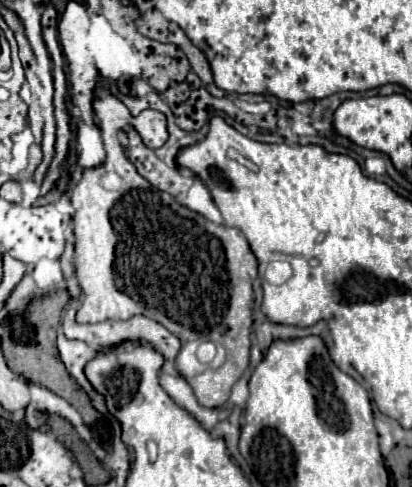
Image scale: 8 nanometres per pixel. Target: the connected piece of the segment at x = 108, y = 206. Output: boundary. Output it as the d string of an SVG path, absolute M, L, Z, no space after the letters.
M113 94L95 96L93 112L97 126L101 130L105 160L95 168L83 170L79 182L73 188L71 204L75 208L75 274L79 286L83 288L83 300L77 310L75 322L101 322L107 318L127 320L135 314L149 316L171 330L181 342L195 340L195 336L205 334L211 336L213 342L221 342L227 350L227 360L219 368L207 368L201 374L189 378L191 388L195 390L197 400L207 408L219 408L229 398L233 384L241 378L245 368L249 366L249 326L253 322L253 280L257 278L257 260L243 236L237 228L227 228L219 224L207 222L203 216L183 208L173 196L153 188L143 176L137 174L135 166L127 160L125 150L117 140L117 130L125 126L135 126L143 144L163 144L167 140L165 116L161 112L143 110L143 116L133 118L127 106Z

